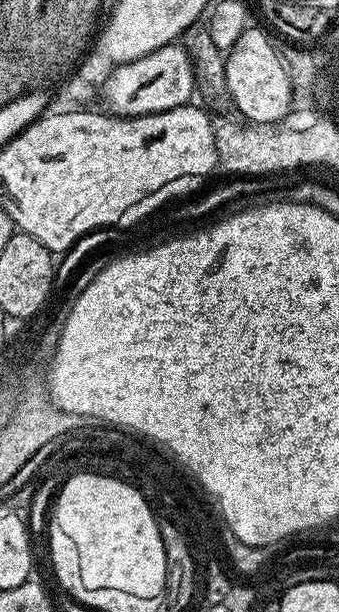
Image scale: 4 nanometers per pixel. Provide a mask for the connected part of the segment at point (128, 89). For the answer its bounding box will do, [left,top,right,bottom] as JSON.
[103,41,196,117]

